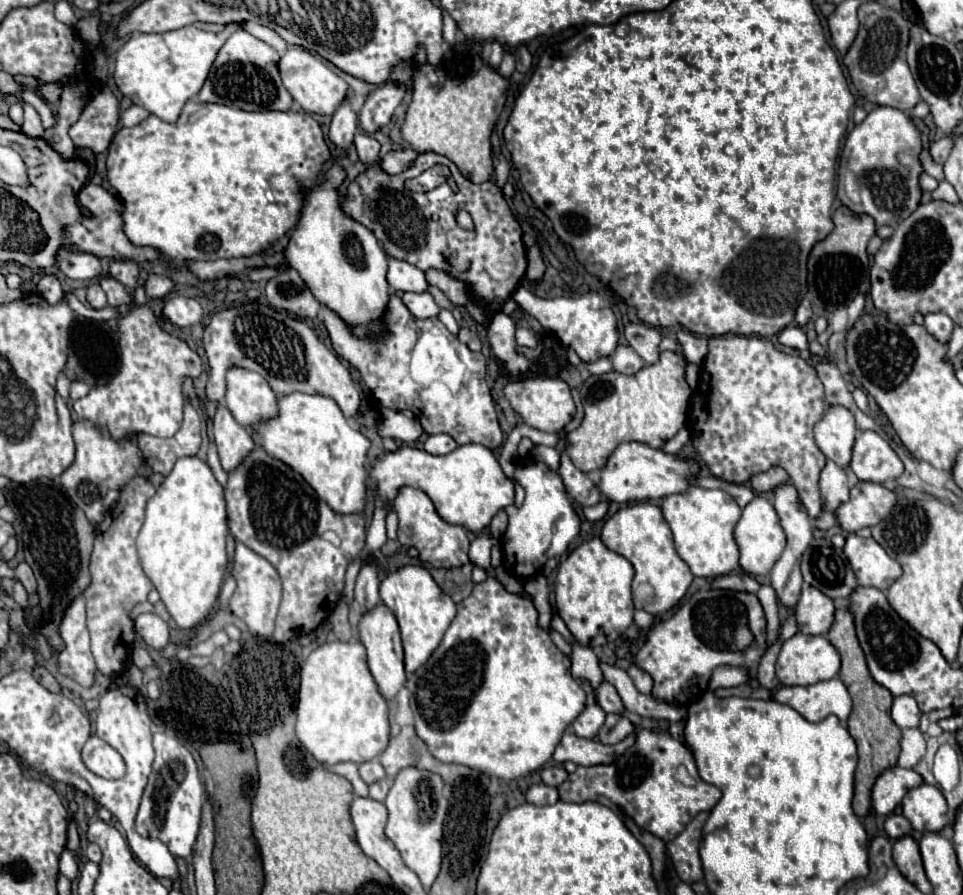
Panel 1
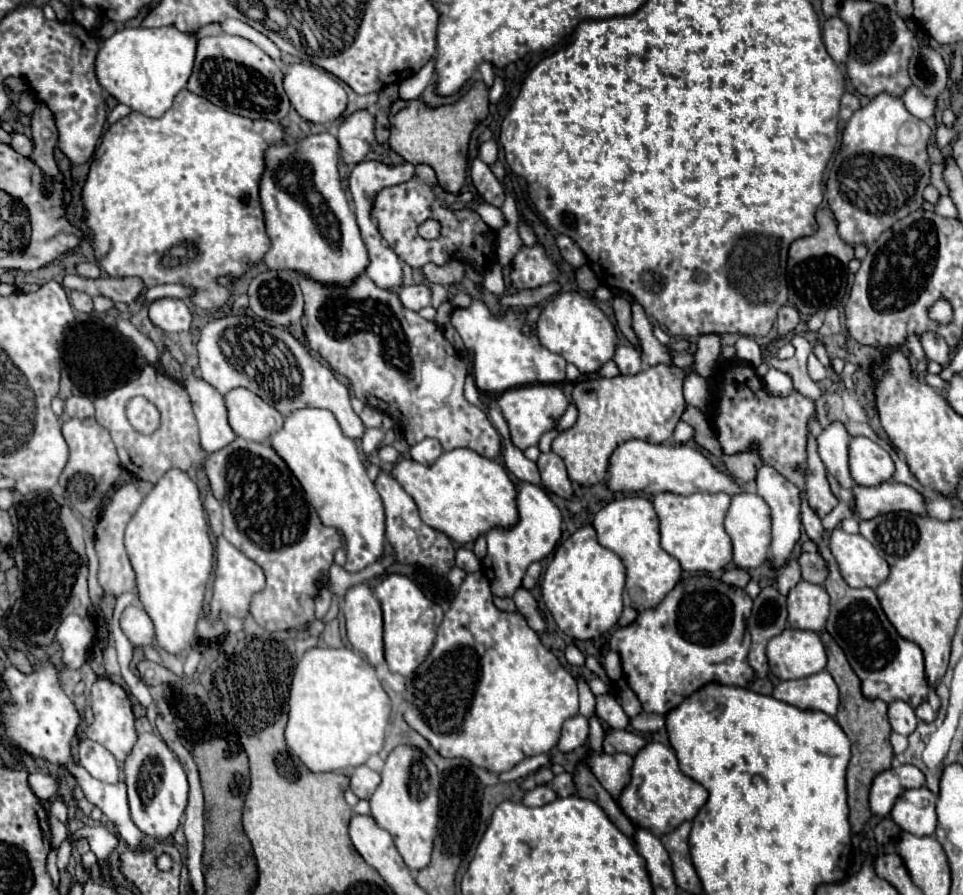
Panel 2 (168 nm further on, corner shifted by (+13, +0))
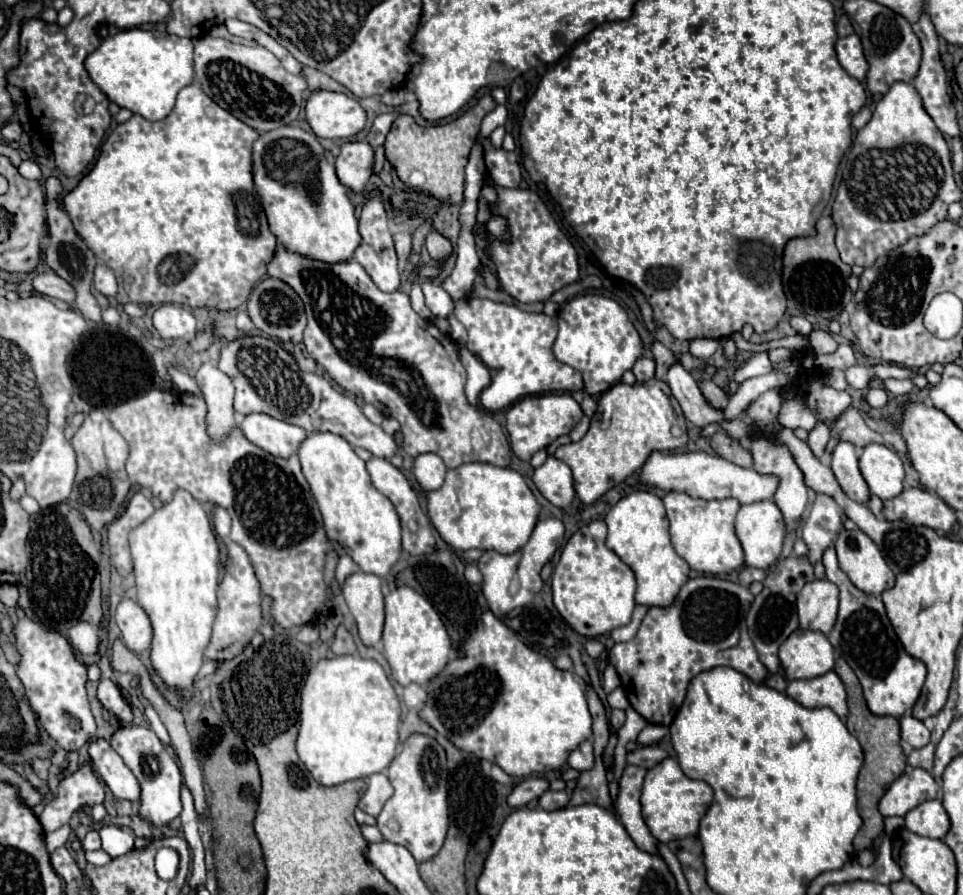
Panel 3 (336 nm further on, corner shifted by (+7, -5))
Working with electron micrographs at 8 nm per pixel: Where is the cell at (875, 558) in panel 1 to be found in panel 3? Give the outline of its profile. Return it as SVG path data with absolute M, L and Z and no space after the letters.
M842 530L834 548L840 568L862 592L880 596L894 586L894 574L884 562L880 548L862 530Z

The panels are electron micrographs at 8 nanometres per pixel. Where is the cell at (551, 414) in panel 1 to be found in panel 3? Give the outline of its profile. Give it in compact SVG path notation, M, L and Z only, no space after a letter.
M542 394L542 396L526 396L510 406L506 414L506 428L510 434L512 452L520 460L530 460L534 452L546 448L558 436L568 434L580 420L582 408L570 394Z

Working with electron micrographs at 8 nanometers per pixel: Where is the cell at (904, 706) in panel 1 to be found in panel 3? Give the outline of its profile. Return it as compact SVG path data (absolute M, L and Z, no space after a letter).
M904 716L900 720L900 730L902 730L902 740L908 742L912 748L922 748L930 742L930 730L912 716Z

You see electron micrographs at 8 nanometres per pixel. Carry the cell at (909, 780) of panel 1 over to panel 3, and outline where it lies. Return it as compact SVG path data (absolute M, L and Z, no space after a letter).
M914 768L912 774L902 774L882 796L882 816L906 816L918 804L936 798L938 784L924 768Z

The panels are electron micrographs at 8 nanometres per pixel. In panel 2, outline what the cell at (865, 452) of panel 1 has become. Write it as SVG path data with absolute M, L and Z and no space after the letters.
M852 437L850 447L850 475L858 485L880 485L894 473L890 455L868 437Z

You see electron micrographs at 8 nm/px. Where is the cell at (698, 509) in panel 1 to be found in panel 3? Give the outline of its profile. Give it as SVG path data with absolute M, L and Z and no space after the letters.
M668 492L664 498L666 514L670 520L670 538L678 556L682 556L692 570L704 574L728 574L744 566L744 552L734 532L734 518L740 502L726 500L698 500L682 492Z

